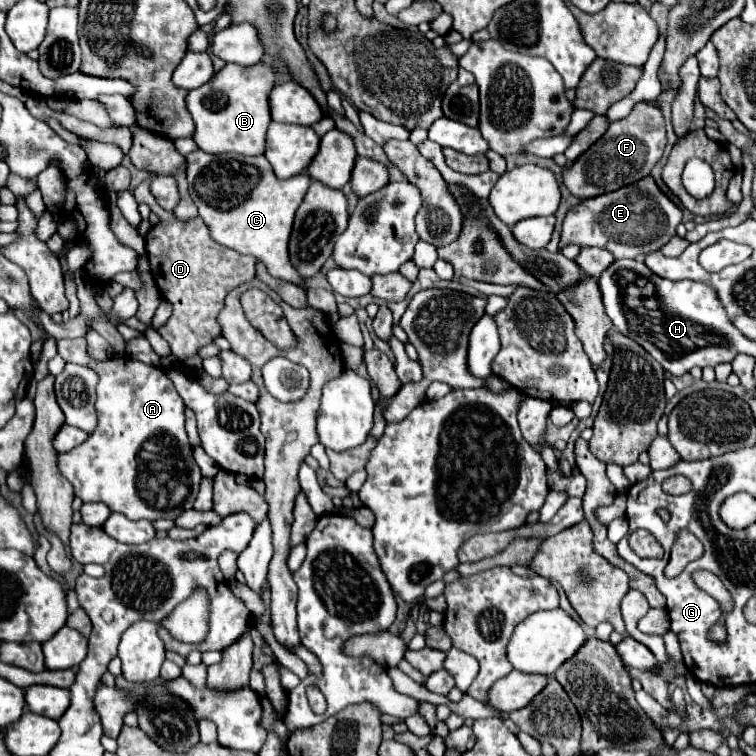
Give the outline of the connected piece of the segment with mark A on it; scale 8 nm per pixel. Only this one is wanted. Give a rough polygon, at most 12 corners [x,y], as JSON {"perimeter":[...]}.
{"perimeter":[[86,339],[98,427],[58,455],[84,503],[176,519],[202,481],[182,397],[160,367]]}

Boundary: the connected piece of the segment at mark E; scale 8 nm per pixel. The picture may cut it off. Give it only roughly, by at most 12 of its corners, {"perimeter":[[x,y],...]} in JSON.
{"perimeter":[[652,177],[586,199],[566,245],[616,259],[658,251],[682,211]]}

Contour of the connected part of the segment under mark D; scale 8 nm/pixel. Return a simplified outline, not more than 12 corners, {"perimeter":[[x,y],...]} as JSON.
{"perimeter":[[162,209],[144,237],[172,305],[158,333],[184,361],[222,335],[218,313],[256,259],[218,245],[200,217]]}

